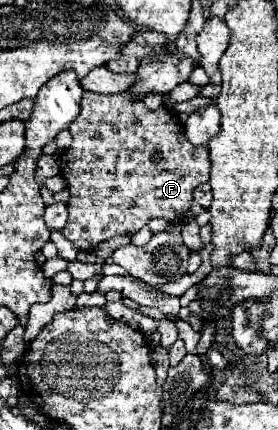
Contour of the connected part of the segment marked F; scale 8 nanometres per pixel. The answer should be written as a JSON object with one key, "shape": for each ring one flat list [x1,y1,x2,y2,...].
{"shape":[[84,91,80,115,70,123,72,147,60,157,60,173,68,183,68,223,62,235,74,243,78,251,92,251,98,243,116,237,132,235,150,219,160,217,176,223,192,205,192,193,198,185,210,179,210,159,204,147,192,147,182,133,182,123,168,107,148,111,142,101,132,101,128,93,98,95]]}

